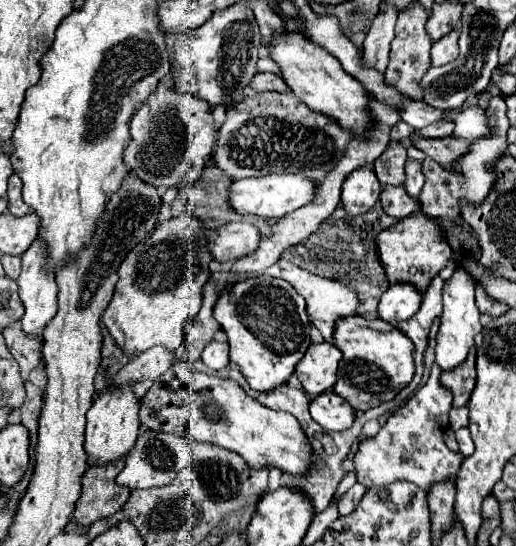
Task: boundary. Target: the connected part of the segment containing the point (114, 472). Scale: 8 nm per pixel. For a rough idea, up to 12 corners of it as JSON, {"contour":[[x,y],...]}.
{"contour":[[124,458],[90,466],[74,520],[82,528],[116,514],[130,490],[116,484]]}

